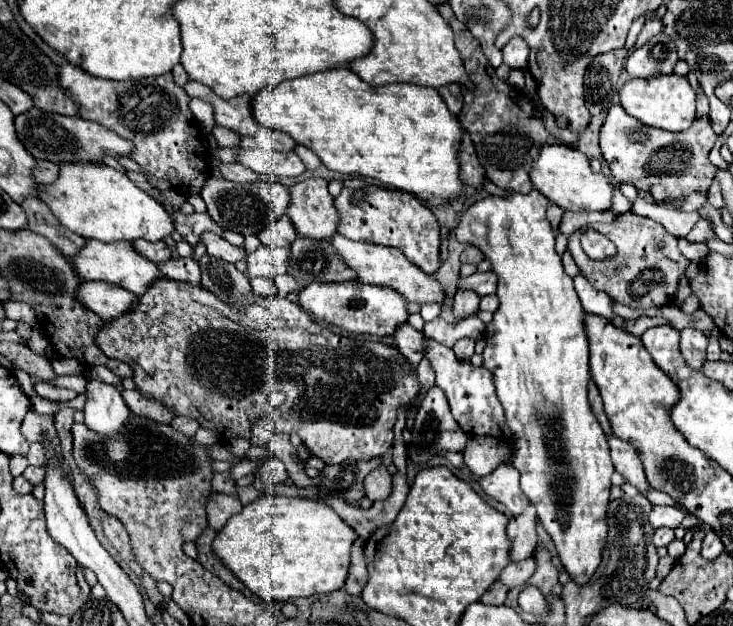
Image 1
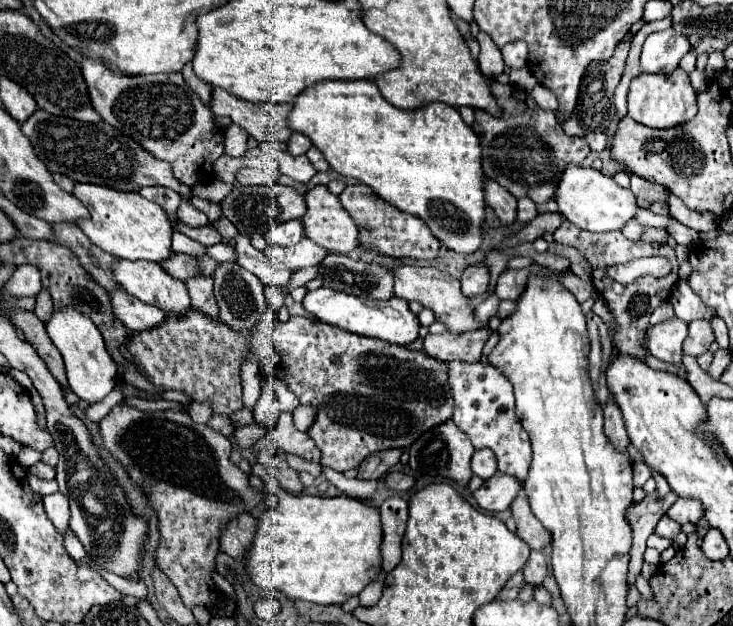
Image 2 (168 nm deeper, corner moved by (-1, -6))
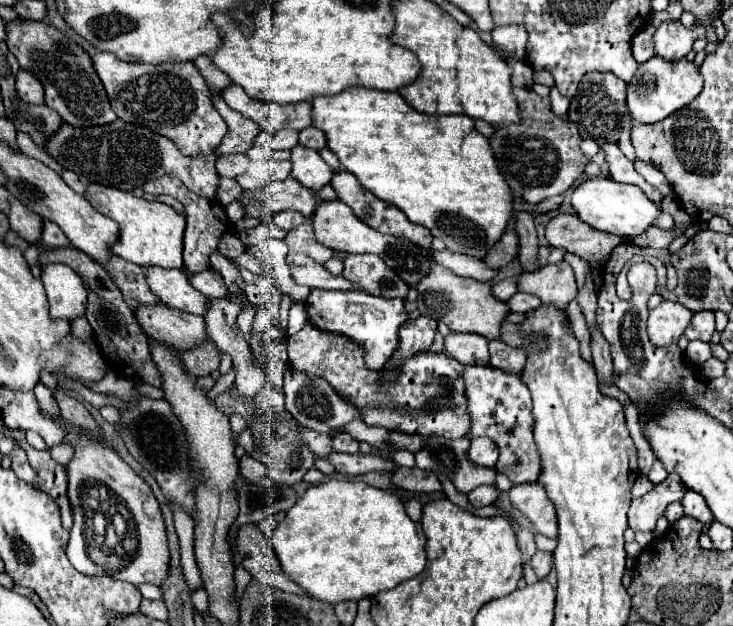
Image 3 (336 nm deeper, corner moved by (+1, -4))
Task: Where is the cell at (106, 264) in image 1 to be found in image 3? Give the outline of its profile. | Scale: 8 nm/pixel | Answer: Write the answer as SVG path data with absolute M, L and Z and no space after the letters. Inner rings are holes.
M145 267L147 285L151 291L171 309L187 311L193 315L205 315L209 299L201 295L187 279L183 269L163 269L163 267Z

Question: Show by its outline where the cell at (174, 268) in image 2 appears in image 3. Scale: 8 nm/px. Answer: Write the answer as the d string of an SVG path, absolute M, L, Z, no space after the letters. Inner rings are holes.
M213 269L195 273L195 275L187 273L187 275L189 275L189 281L193 283L193 287L197 291L201 291L203 295L207 295L209 299L225 299L225 295L229 295L223 277Z

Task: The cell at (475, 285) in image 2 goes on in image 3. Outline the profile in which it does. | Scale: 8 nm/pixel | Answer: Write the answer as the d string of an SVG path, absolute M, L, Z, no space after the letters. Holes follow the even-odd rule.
M507 229L501 237L501 241L489 251L489 255L485 257L485 263L491 269L499 269L505 267L509 261L513 261L519 253L519 243L517 243L517 231L515 229Z

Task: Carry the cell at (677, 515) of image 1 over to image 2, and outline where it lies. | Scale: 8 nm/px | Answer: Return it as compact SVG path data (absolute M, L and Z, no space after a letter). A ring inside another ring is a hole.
M677 499L675 505L671 505L671 509L665 513L667 517L671 517L675 523L685 525L685 523L697 523L703 517L703 507L699 501L691 501L691 499Z

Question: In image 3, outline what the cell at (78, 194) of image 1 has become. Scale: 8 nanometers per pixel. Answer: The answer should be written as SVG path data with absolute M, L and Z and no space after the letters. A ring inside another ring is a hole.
M91 183L85 197L89 203L119 223L121 237L113 245L113 253L125 261L131 261L141 267L159 265L163 269L183 269L183 231L185 231L185 217L177 213L173 207L163 203L149 203L141 197L135 197L127 191L115 187L103 187Z

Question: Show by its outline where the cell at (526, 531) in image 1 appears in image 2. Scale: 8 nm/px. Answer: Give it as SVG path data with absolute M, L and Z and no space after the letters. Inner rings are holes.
M521 491L517 495L517 499L513 501L511 505L511 511L513 511L513 519L517 523L517 535L535 551L541 551L543 547L549 545L551 537L549 537L549 531L539 523L539 519L531 513L531 507L527 503L527 497L525 493Z

